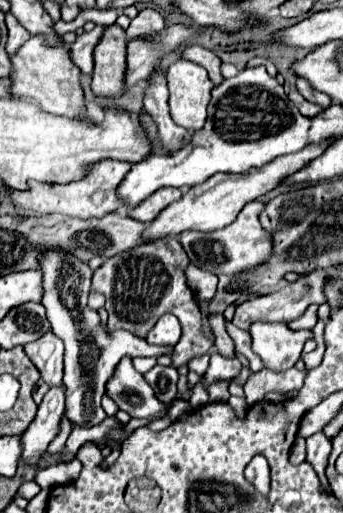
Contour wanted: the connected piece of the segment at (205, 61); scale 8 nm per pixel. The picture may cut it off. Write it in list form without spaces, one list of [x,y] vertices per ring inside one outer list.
[[[194,44],[194,46],[188,46],[186,50],[184,50],[184,58],[186,60],[190,60],[190,62],[196,62],[196,64],[200,64],[200,66],[204,66],[206,70],[208,70],[208,76],[210,76],[210,80],[218,86],[224,78],[222,78],[222,72],[220,72],[220,58],[214,54],[214,52],[210,52],[210,50],[206,50],[206,48],[202,48],[202,46],[198,46],[198,44]]]

